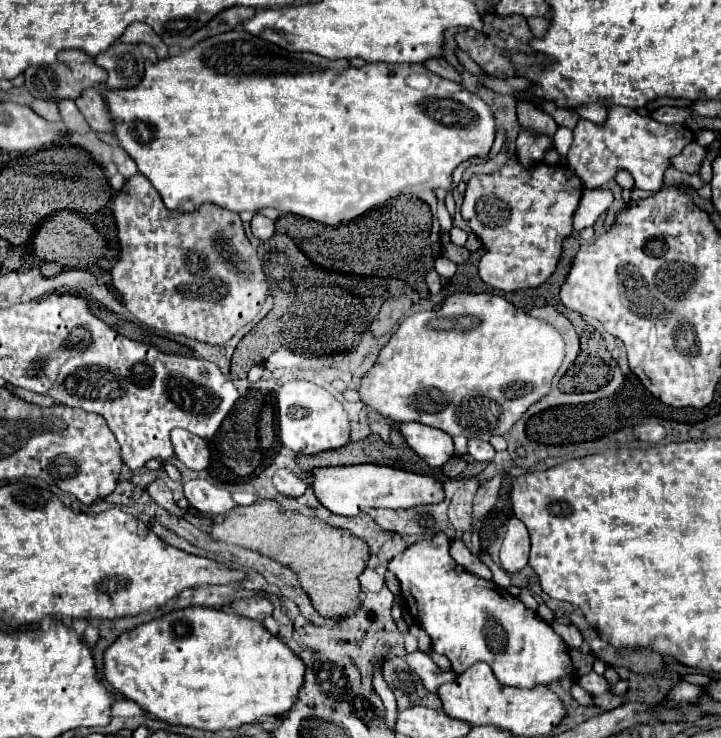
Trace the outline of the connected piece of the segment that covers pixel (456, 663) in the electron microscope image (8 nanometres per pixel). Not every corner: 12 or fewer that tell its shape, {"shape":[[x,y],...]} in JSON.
{"shape":[[436,533],[388,563],[454,673],[502,685],[572,673],[568,647],[518,597],[458,571]]}

